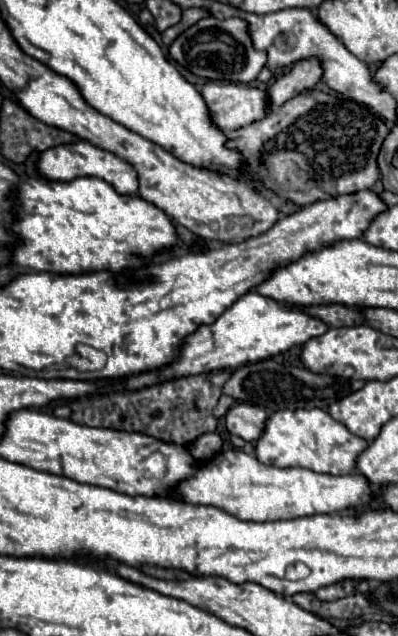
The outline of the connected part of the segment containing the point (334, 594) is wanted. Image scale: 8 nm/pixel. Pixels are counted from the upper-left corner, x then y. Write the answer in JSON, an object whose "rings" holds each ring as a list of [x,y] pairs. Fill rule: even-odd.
{"rings":[[[341,582],[317,590],[317,598],[319,598],[319,600],[339,600],[339,598],[343,598],[343,596],[345,596],[345,592],[343,592]]]}

